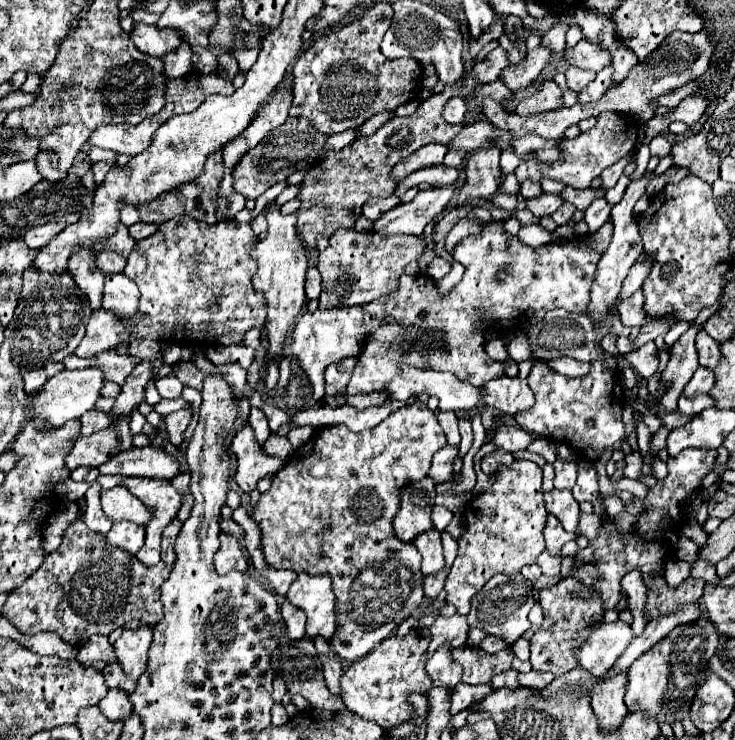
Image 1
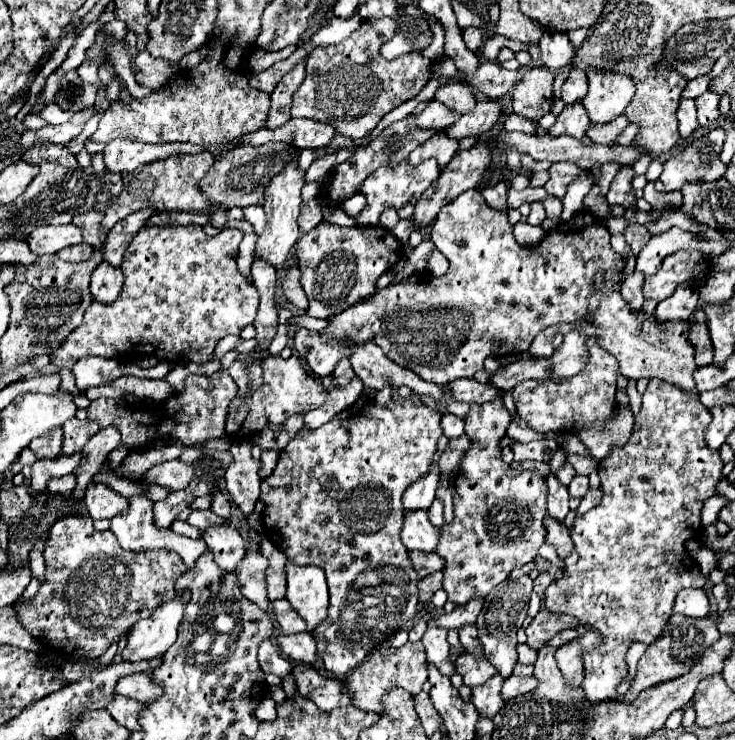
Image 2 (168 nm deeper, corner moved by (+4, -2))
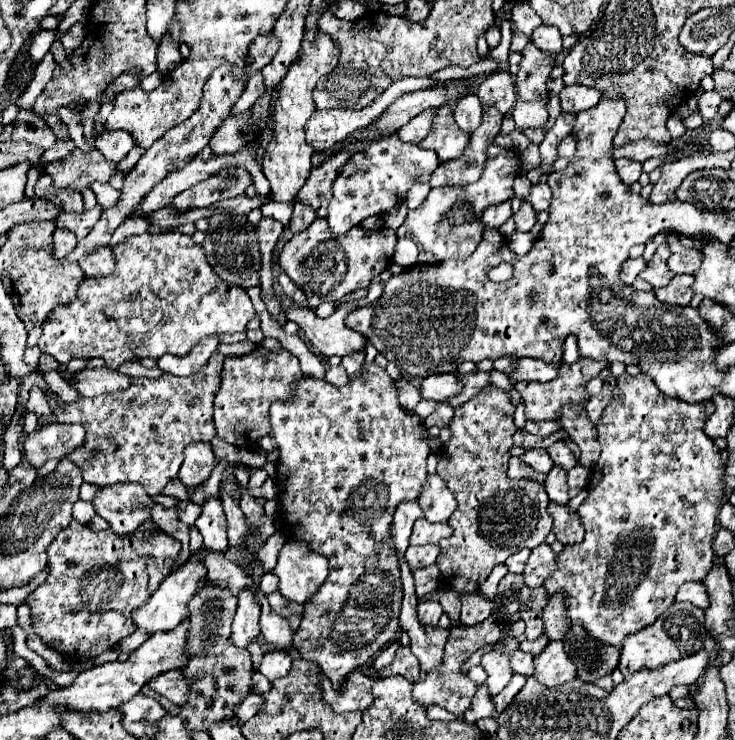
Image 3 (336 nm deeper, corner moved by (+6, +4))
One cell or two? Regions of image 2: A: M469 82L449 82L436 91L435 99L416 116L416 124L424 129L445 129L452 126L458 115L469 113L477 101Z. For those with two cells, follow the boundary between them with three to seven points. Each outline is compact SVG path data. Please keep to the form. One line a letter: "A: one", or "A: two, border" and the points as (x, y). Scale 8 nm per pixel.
A: two, border (434, 99), (444, 103), (457, 115)

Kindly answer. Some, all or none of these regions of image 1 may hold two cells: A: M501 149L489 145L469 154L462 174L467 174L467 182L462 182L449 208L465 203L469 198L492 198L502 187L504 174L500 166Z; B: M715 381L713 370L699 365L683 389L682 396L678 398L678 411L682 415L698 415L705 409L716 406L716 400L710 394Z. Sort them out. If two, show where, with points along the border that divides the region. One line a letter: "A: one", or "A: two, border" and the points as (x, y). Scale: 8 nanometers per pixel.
A: one
B: two, border (709, 393), (700, 392), (693, 395), (682, 395)

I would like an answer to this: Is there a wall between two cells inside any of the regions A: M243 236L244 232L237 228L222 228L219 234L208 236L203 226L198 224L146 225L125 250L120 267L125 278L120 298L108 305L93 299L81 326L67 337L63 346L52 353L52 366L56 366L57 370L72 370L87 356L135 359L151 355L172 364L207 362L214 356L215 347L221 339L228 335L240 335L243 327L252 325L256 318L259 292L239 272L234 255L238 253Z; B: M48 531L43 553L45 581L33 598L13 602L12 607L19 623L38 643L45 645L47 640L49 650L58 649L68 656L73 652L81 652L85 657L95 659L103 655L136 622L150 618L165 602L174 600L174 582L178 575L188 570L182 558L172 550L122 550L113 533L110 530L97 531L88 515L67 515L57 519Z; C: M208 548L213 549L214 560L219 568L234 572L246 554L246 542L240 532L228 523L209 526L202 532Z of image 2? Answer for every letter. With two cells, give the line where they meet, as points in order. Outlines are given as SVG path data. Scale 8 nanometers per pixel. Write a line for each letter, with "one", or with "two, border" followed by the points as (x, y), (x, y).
A: one
B: one
C: one

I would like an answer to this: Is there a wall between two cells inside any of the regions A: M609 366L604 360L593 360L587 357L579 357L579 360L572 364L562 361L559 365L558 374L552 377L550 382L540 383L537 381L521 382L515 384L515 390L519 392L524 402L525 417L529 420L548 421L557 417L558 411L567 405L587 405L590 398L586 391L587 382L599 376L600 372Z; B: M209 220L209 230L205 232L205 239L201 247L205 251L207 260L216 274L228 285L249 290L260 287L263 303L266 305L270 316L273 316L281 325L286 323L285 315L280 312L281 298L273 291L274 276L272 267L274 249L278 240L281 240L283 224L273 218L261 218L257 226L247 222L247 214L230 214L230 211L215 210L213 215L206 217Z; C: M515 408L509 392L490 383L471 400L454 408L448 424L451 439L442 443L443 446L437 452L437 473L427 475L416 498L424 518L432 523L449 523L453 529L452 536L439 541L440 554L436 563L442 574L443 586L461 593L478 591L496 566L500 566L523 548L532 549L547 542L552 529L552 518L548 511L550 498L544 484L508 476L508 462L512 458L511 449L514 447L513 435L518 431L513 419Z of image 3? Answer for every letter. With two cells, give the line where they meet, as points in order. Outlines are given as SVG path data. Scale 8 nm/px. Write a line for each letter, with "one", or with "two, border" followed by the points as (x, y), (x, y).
A: one
B: two, border (256, 227), (255, 235), (259, 250), (259, 269), (257, 271), (260, 286)
C: two, border (436, 473), (442, 477), (457, 502), (456, 507), (448, 517), (448, 522)

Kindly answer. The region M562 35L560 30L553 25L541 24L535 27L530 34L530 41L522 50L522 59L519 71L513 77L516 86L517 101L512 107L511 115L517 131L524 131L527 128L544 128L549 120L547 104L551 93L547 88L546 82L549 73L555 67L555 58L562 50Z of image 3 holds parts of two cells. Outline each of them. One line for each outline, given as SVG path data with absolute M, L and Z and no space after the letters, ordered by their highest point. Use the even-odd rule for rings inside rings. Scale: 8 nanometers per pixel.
M541 24L530 34L530 42L542 52L560 53L562 50L562 35L553 25Z
M528 42L522 50L522 59L519 65L519 71L513 77L514 85L516 86L517 101L512 107L511 115L514 120L517 131L524 131L527 128L544 128L549 120L547 113L547 104L551 93L547 88L546 82L549 78L549 73L555 67L555 58L558 53L542 52L535 47L532 42Z

